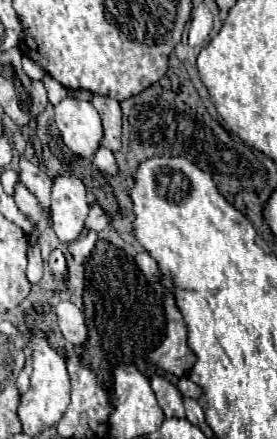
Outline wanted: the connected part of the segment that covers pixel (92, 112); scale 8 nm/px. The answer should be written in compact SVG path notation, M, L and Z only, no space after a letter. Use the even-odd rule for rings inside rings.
M67 96L55 106L55 124L61 130L65 146L73 154L93 158L95 150L101 146L103 128L99 112L91 106L91 102Z

